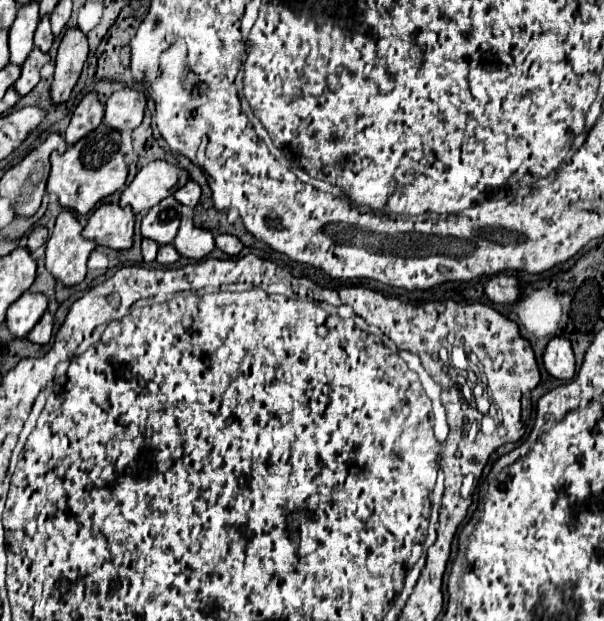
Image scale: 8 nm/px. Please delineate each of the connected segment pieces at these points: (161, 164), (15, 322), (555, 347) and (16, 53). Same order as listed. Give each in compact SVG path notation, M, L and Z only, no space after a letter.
M154 160L136 174L130 186L124 188L120 204L124 206L130 204L134 214L146 214L164 196L174 194L186 180L188 180L186 170L164 160Z
M24 292L16 304L10 304L8 314L6 314L6 326L12 336L26 336L34 324L40 320L48 306L48 300L44 294L34 294L34 292Z
M554 336L546 350L544 350L544 368L560 380L570 380L574 378L576 372L576 358L574 350L568 338L564 336Z
M24 4L18 10L18 16L10 28L10 62L22 64L34 48L32 36L36 32L36 24L40 20L40 4Z

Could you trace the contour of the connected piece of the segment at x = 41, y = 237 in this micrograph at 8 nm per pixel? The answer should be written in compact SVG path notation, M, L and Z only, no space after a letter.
M36 226L36 228L30 232L26 246L28 246L30 252L34 252L34 250L36 250L38 246L42 246L46 240L48 240L48 228L46 228L46 226Z

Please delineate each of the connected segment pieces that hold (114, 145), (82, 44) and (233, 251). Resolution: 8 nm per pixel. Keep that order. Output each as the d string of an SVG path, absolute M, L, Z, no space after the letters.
M100 124L92 134L68 146L64 154L54 152L50 156L50 162L52 162L52 170L46 190L50 194L56 194L58 202L64 208L70 208L78 214L92 212L100 200L120 190L128 176L124 154L120 150L120 132L108 128L106 124Z
M78 26L68 28L56 56L56 72L52 82L54 102L66 102L70 98L70 92L82 74L86 58L88 58L86 34Z
M220 234L220 236L216 236L216 248L226 252L228 256L238 256L240 250L244 248L244 244L232 234Z

